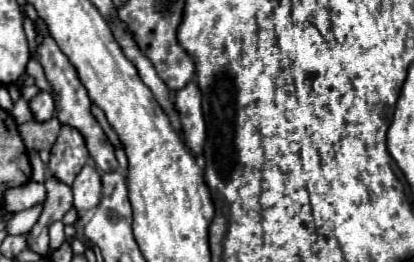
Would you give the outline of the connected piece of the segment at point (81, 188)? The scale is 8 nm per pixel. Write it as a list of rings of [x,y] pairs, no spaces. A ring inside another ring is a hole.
[[[85,166],[73,182],[73,206],[77,214],[83,216],[89,208],[97,206],[101,200],[101,178],[93,166]]]

